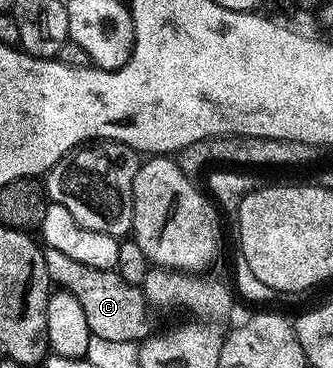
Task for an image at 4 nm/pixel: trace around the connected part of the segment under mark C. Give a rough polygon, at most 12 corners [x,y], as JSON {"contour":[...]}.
{"contour":[[45,247],[49,281],[106,342],[149,335],[150,305],[113,269]]}

